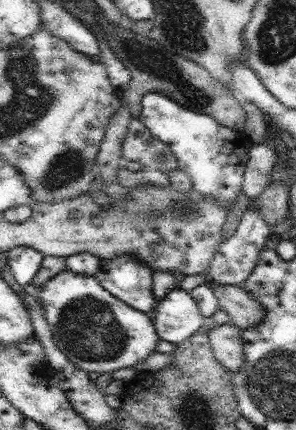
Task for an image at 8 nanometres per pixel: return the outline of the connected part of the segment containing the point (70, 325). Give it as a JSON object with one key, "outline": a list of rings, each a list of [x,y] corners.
{"outline":[[[67,269],[44,284],[39,295],[57,348],[79,368],[114,372],[133,367],[156,351],[159,337],[154,319],[108,293],[94,276]]]}

